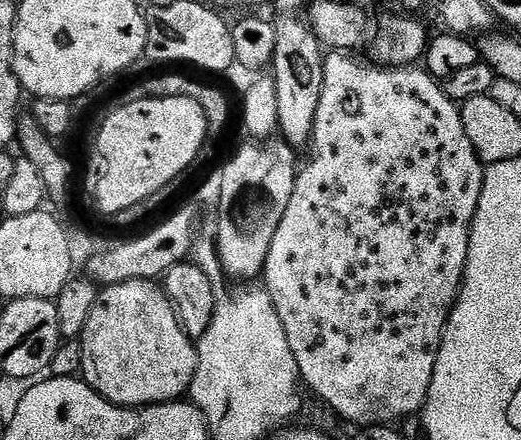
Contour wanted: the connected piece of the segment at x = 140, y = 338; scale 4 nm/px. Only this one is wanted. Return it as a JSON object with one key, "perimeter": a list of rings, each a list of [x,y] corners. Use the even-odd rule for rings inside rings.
{"perimeter":[[[132,280],[110,284],[98,295],[95,310],[87,318],[87,326],[79,337],[83,346],[83,366],[80,375],[103,398],[123,408],[147,404],[172,404],[186,395],[195,378],[197,346],[181,329],[177,311],[160,283],[151,280]]]}

